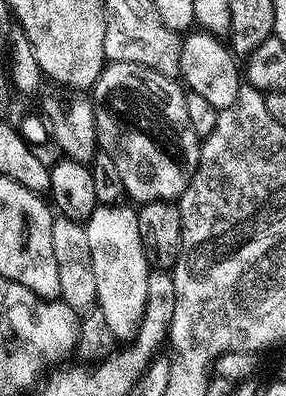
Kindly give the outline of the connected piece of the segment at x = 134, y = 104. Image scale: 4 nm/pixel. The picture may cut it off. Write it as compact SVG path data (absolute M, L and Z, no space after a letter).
M108 61L90 90L99 148L114 159L125 194L133 202L175 202L198 167L202 141L186 119L184 94L179 80L121 61Z

